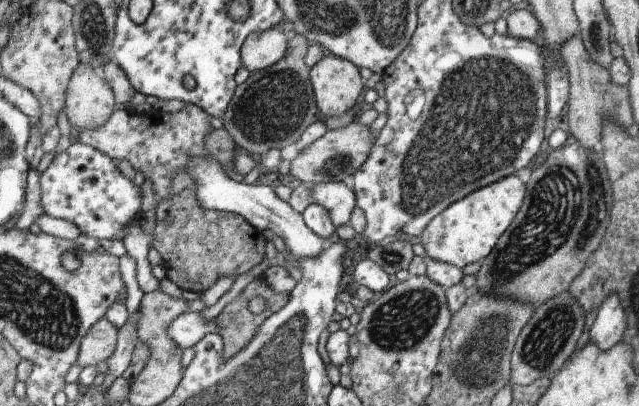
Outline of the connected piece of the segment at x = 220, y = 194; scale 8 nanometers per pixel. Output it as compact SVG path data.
M188 155L185 173L192 179L191 190L200 209L236 214L258 231L268 229L284 241L292 256L314 257L328 246L328 241L316 237L304 225L300 214L294 212L287 202L280 201L268 186L246 185L237 177L224 173L216 160L204 155Z

